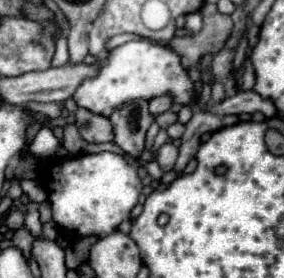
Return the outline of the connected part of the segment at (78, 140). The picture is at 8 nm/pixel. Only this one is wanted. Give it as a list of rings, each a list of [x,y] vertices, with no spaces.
[[[68,124],[64,127],[64,141],[63,145],[68,152],[73,155],[80,155],[83,153],[100,153],[103,151],[110,151],[122,155],[126,155],[117,145],[112,142],[102,144],[89,144],[83,140],[79,134],[78,128],[74,124]]]

